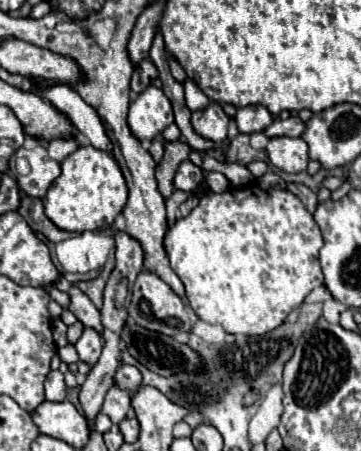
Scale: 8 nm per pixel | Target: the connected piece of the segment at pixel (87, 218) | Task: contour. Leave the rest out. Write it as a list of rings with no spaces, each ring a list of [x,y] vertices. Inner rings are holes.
[[[78,146],[78,150],[62,162],[62,174],[50,184],[44,198],[44,208],[46,216],[62,230],[96,232],[114,224],[126,200],[128,186],[114,156],[104,150],[94,150],[94,146]]]

